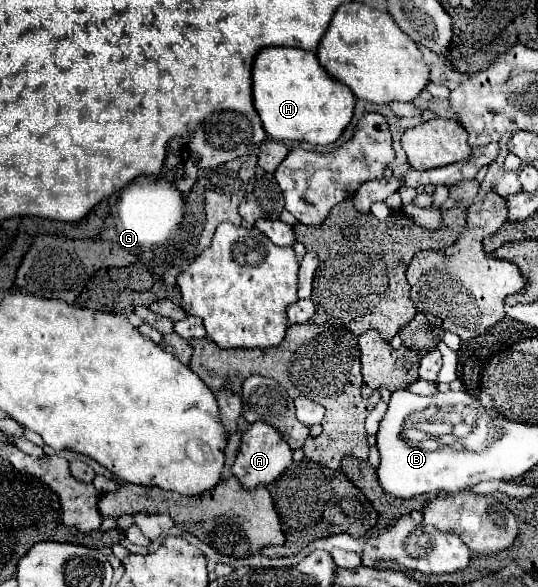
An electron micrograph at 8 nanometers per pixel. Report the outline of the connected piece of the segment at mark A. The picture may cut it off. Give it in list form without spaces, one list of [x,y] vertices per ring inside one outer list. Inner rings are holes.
[[[254,423],[248,425],[248,429],[242,433],[242,443],[236,461],[232,465],[232,473],[238,477],[240,485],[246,491],[252,491],[260,485],[270,485],[272,481],[276,481],[290,467],[290,463],[292,463],[292,449],[278,435],[278,431],[274,431],[274,427],[266,423]]]

